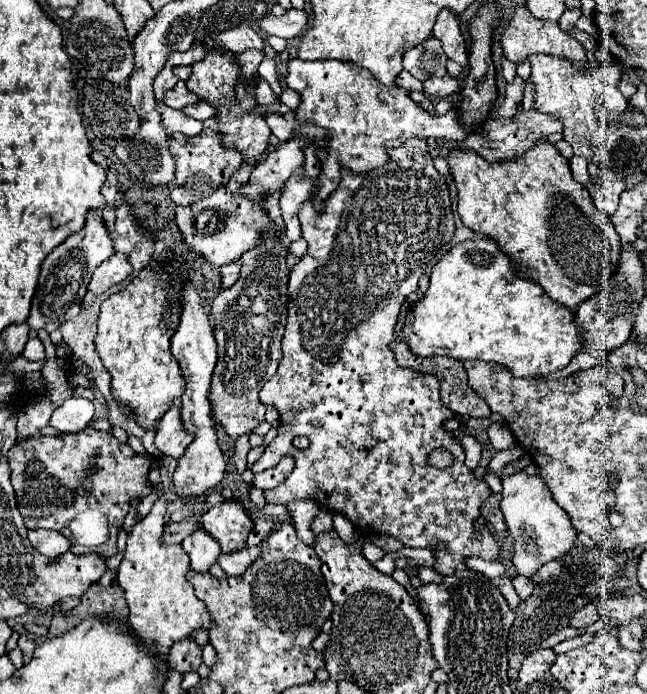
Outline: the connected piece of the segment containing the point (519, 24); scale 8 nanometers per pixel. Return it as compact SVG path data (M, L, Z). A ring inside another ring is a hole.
M522 4L520 8L512 10L512 16L510 16L510 20L508 20L508 24L506 24L504 32L502 32L500 42L502 42L502 50L504 50L506 58L516 62L516 64L520 60L524 60L532 52L546 52L546 54L570 58L576 64L576 68L586 68L588 66L588 58L586 58L584 46L578 40L574 40L568 32L564 32L558 26L558 22L548 22L548 20L532 18L532 14L528 14L526 4Z

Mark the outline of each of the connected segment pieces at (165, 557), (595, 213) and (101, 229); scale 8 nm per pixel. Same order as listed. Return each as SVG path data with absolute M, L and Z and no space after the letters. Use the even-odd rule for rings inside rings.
M160 496L156 500L156 504L152 506L150 514L140 520L128 534L128 544L126 544L126 554L118 566L118 584L122 586L122 590L126 592L126 602L130 608L130 616L128 622L134 626L136 634L142 636L144 640L152 640L158 646L166 646L170 648L172 644L190 638L196 630L210 630L214 626L212 616L208 614L208 608L204 606L204 602L200 602L200 598L196 598L192 584L188 584L186 580L186 570L190 568L188 562L188 554L184 552L184 548L178 546L166 546L162 542L164 536L164 512L166 512L166 498Z
M536 140L532 150L526 150L512 162L484 162L480 154L468 150L450 150L446 162L458 190L458 212L464 226L494 238L514 262L520 262L530 278L536 278L552 300L576 310L576 306L600 290L616 270L620 238L614 224L598 210L588 190L572 178L568 160L562 158L548 140Z
M88 210L88 218L82 230L76 234L70 234L68 240L64 240L60 246L56 246L40 268L38 288L32 298L32 308L28 316L28 324L32 330L46 330L52 332L60 328L66 320L74 318L80 312L82 298L88 290L88 282L92 272L114 252L114 240L104 224L104 218L98 214L98 210Z

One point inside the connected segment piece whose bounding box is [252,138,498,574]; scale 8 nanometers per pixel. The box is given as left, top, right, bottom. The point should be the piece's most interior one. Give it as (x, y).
(367, 249)

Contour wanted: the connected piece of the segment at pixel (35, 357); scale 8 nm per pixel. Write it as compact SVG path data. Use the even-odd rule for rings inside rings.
M38 337L30 338L25 345L22 355L33 362L43 360L45 358L45 348L41 340Z

